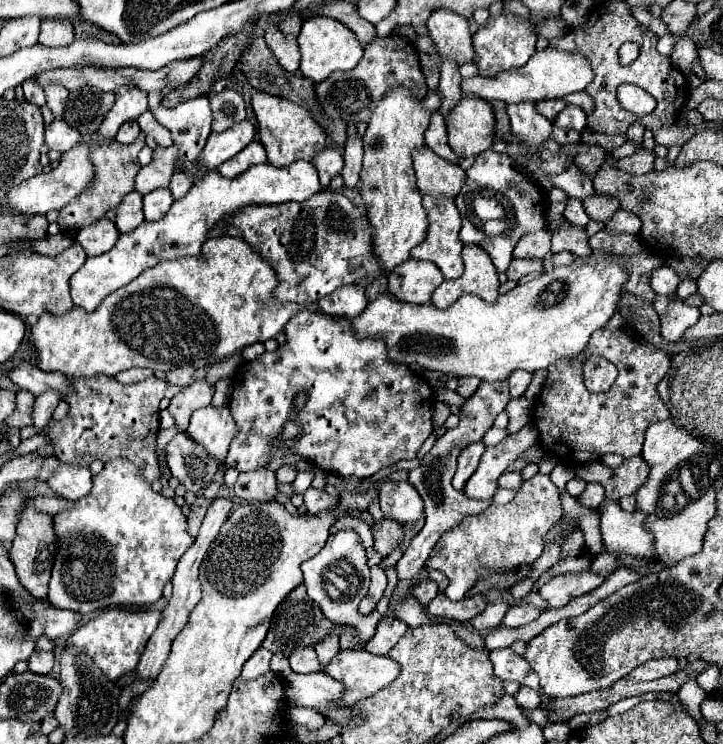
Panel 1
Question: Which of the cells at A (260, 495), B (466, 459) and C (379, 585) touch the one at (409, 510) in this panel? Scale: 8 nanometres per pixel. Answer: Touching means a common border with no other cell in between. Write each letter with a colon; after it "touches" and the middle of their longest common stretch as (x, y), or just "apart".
A: apart
B: apart
C: apart

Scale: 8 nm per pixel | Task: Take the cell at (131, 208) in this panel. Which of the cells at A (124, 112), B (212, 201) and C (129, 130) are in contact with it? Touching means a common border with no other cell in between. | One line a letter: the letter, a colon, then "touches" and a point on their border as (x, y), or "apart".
A: apart
B: touches (134, 229)
C: apart

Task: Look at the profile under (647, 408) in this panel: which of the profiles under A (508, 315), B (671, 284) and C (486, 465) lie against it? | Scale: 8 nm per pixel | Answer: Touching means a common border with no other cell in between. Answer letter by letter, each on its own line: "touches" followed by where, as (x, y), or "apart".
A: touches (580, 351)
B: apart
C: touches (537, 431)

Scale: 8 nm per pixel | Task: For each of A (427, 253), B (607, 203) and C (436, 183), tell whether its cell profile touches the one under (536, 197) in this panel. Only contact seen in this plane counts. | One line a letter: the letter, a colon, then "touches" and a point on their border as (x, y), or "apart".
A: touches (460, 222)
B: apart
C: touches (462, 185)

